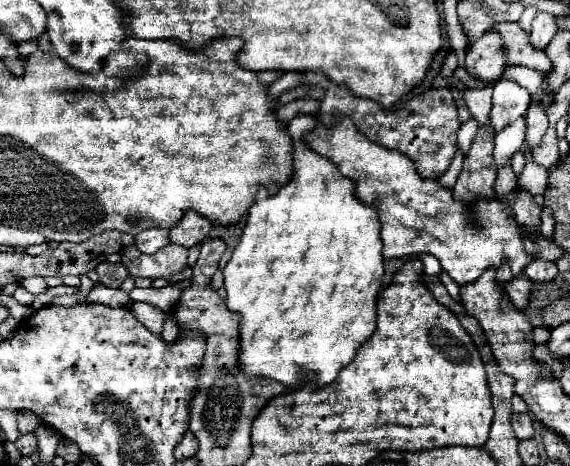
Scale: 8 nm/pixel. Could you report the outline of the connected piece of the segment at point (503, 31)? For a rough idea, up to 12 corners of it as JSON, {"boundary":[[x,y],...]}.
{"boundary":[[500,22],[492,32],[504,40],[508,64],[546,74],[552,68],[516,24]]}

